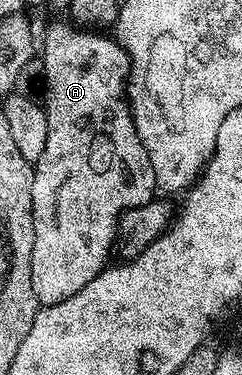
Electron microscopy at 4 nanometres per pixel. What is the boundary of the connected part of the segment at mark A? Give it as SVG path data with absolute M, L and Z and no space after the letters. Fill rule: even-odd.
M58 23L42 35L42 58L44 60L45 71L42 82L42 106L46 113L48 128L46 129L46 149L42 149L42 157L32 168L32 220L34 221L34 249L32 250L32 280L34 281L34 293L37 304L49 307L55 303L66 301L66 297L74 297L98 273L109 266L111 255L114 255L114 244L116 241L116 230L120 222L120 216L125 211L141 207L151 203L157 194L156 178L154 169L150 165L150 157L142 145L142 141L136 132L136 126L132 120L132 109L128 105L126 94L126 84L128 82L128 70L132 67L132 62L128 60L128 52L120 46L115 38L107 39L104 35L91 35L91 30L77 29L75 26L67 27L64 23Z

